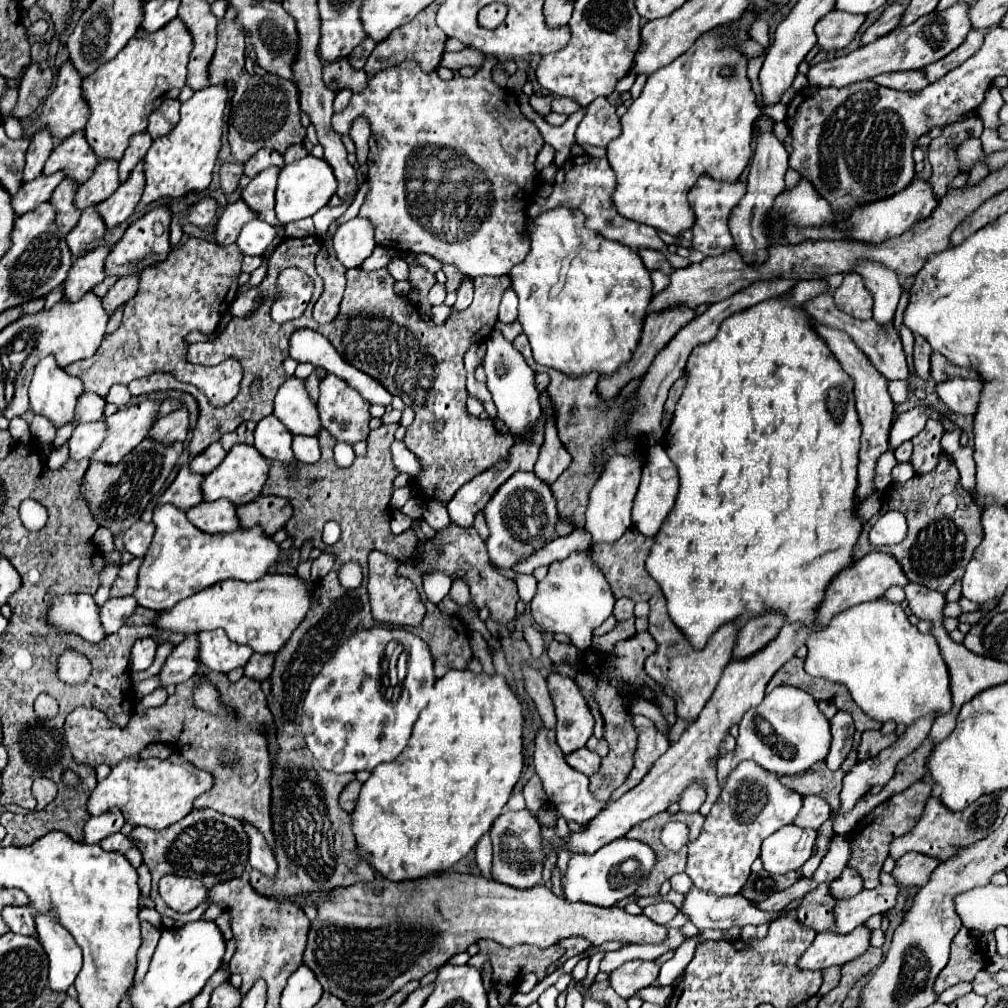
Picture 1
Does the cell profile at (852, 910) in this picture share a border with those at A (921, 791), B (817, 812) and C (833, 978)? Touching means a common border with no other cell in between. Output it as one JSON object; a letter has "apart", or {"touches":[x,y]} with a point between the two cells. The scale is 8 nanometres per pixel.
{"A":{"touches":[871,888]},"B":"apart","C":"apart"}

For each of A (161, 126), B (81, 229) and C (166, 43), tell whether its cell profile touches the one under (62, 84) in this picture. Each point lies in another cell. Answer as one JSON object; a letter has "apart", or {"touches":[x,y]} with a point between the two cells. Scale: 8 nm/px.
{"A":"apart","B":"apart","C":{"touches":[84,104]}}

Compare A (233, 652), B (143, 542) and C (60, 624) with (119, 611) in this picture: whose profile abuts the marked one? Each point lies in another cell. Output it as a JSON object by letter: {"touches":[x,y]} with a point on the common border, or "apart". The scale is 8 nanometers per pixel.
{"A":"apart","B":"apart","C":{"touches":[100,621]}}

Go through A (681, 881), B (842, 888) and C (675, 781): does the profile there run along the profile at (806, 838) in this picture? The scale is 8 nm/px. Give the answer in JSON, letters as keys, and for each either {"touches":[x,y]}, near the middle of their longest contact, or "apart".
{"A":"apart","B":"apart","C":"apart"}

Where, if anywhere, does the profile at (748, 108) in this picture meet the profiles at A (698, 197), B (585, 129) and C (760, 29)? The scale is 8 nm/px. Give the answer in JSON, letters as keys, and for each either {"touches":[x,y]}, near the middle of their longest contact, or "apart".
{"A":{"touches":[695,184]},"B":{"touches":[618,135]},"C":{"touches":[748,27]}}

